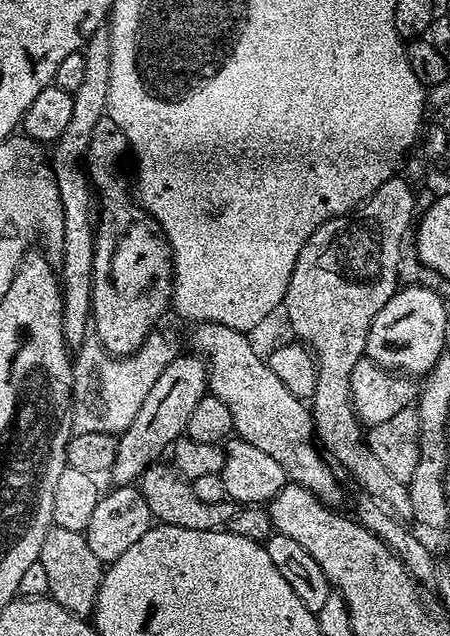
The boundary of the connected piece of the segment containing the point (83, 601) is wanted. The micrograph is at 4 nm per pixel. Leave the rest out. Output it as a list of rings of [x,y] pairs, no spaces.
[[[51,525],[44,537],[44,545],[40,545],[38,562],[44,565],[48,576],[49,598],[55,599],[73,615],[86,617],[93,612],[94,596],[102,584],[104,565],[92,554],[92,549],[88,549],[88,541],[83,532]]]

